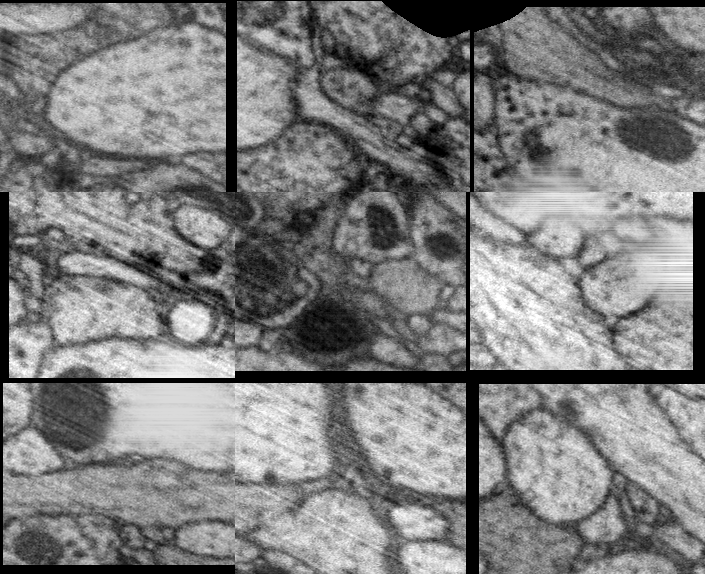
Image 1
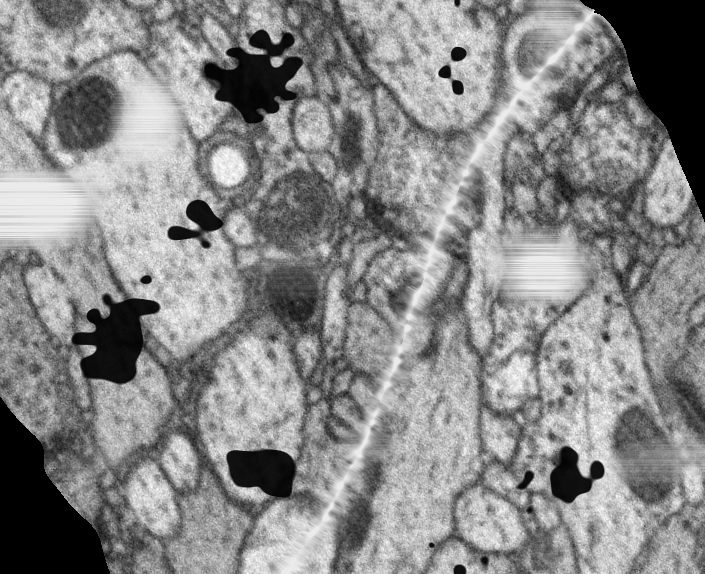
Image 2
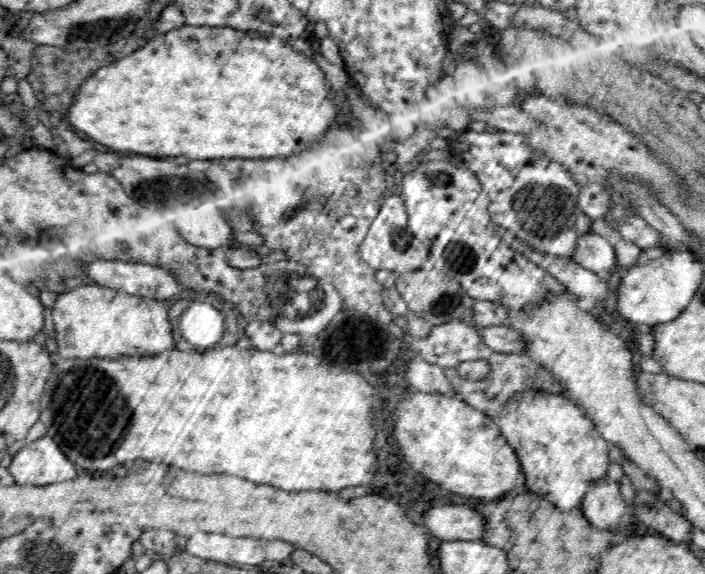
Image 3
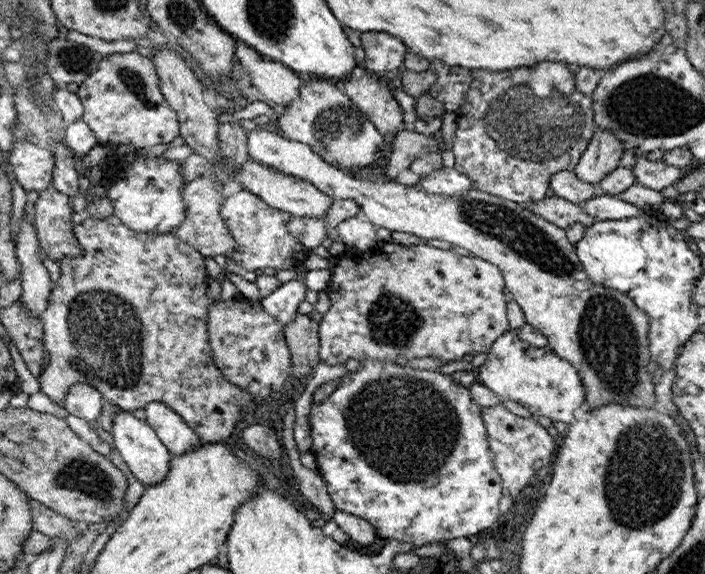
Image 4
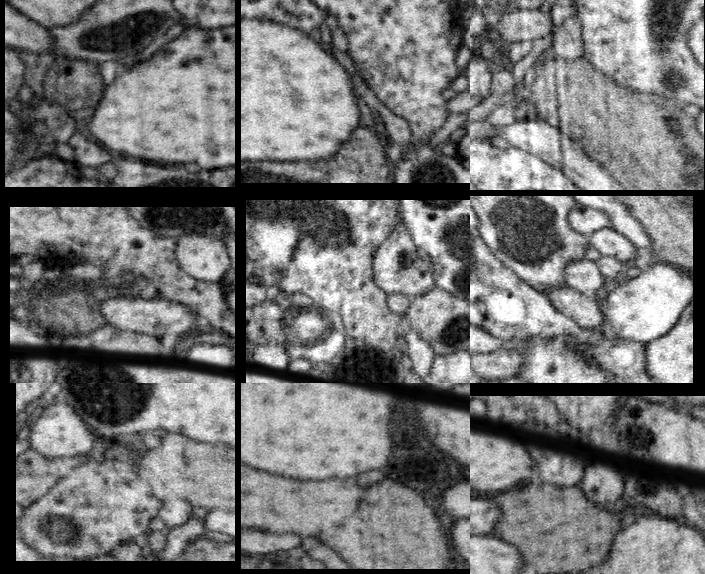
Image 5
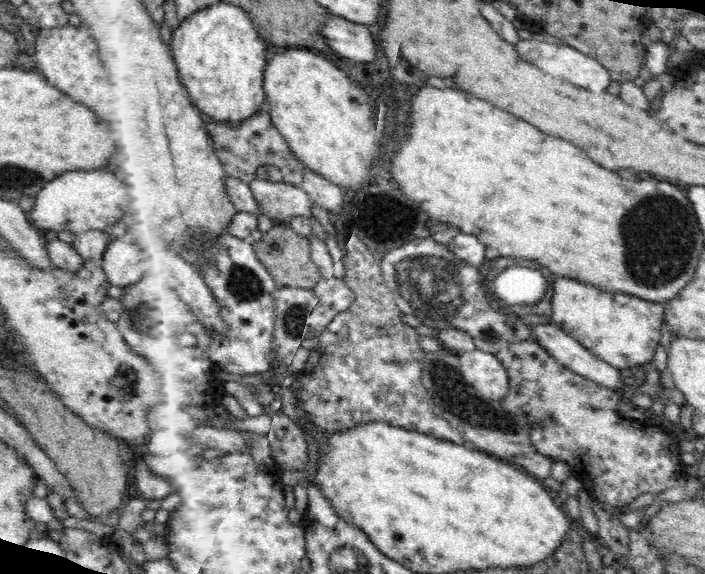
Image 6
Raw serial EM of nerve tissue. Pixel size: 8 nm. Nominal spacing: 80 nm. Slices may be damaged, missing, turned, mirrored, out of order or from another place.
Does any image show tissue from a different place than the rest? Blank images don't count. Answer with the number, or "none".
4

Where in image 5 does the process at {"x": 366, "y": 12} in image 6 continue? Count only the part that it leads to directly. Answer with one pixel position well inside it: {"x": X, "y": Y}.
{"x": 485, "y": 560}

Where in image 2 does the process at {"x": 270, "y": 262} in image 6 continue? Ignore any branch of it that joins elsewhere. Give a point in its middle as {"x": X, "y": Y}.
{"x": 367, "y": 338}

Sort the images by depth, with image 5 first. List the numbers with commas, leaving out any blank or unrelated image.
5, 3, 6, 1, 2

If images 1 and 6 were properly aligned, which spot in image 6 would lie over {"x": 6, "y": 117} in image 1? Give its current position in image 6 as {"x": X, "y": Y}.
{"x": 612, "y": 543}

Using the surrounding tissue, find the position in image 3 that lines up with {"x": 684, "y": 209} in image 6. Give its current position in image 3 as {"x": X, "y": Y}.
{"x": 68, "y": 452}

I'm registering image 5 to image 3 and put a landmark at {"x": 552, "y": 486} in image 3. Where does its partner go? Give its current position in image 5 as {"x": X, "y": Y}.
{"x": 550, "y": 474}

